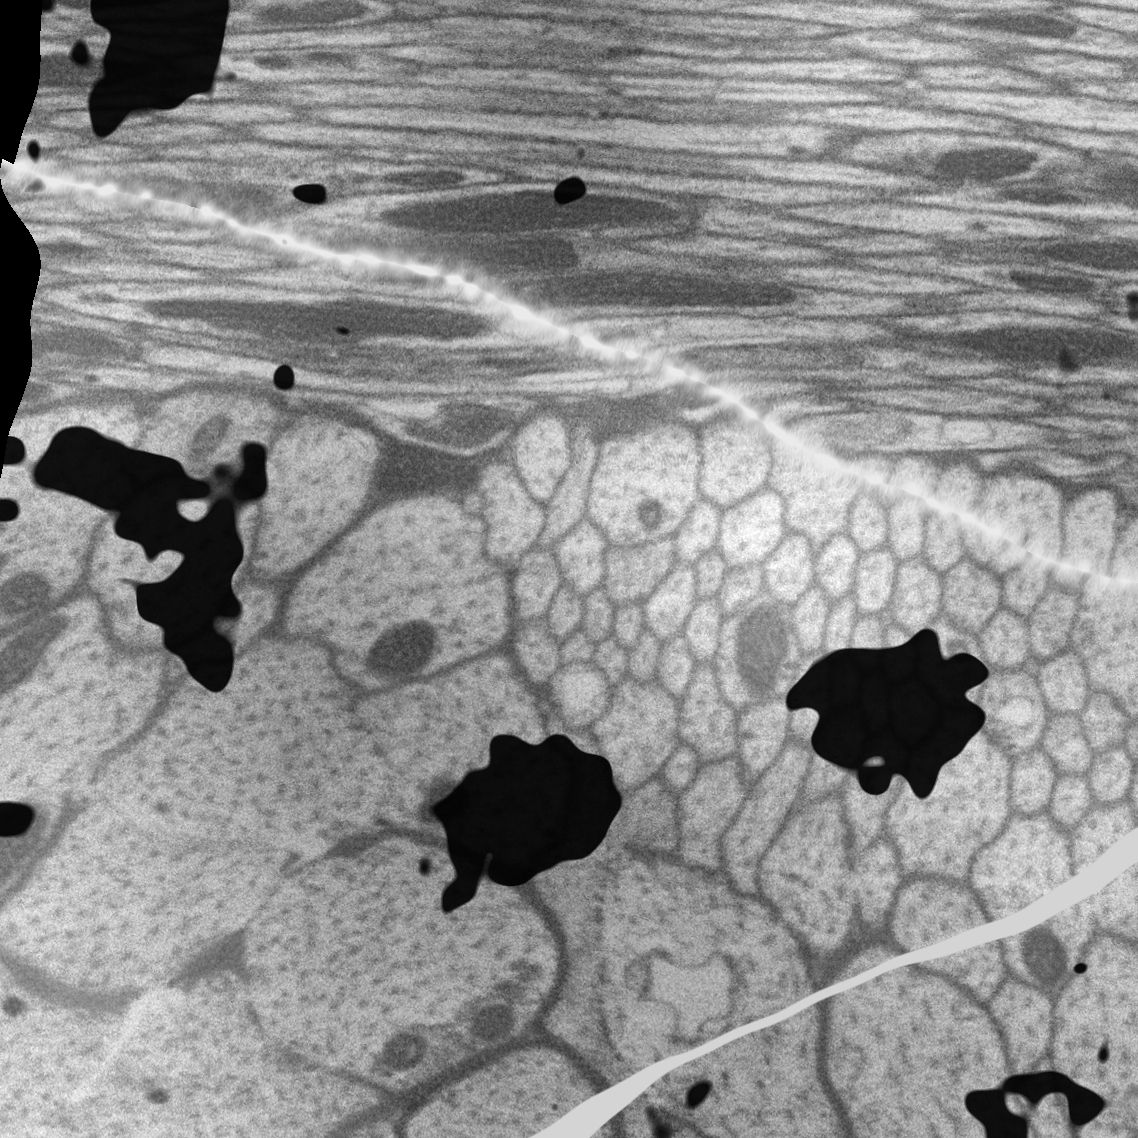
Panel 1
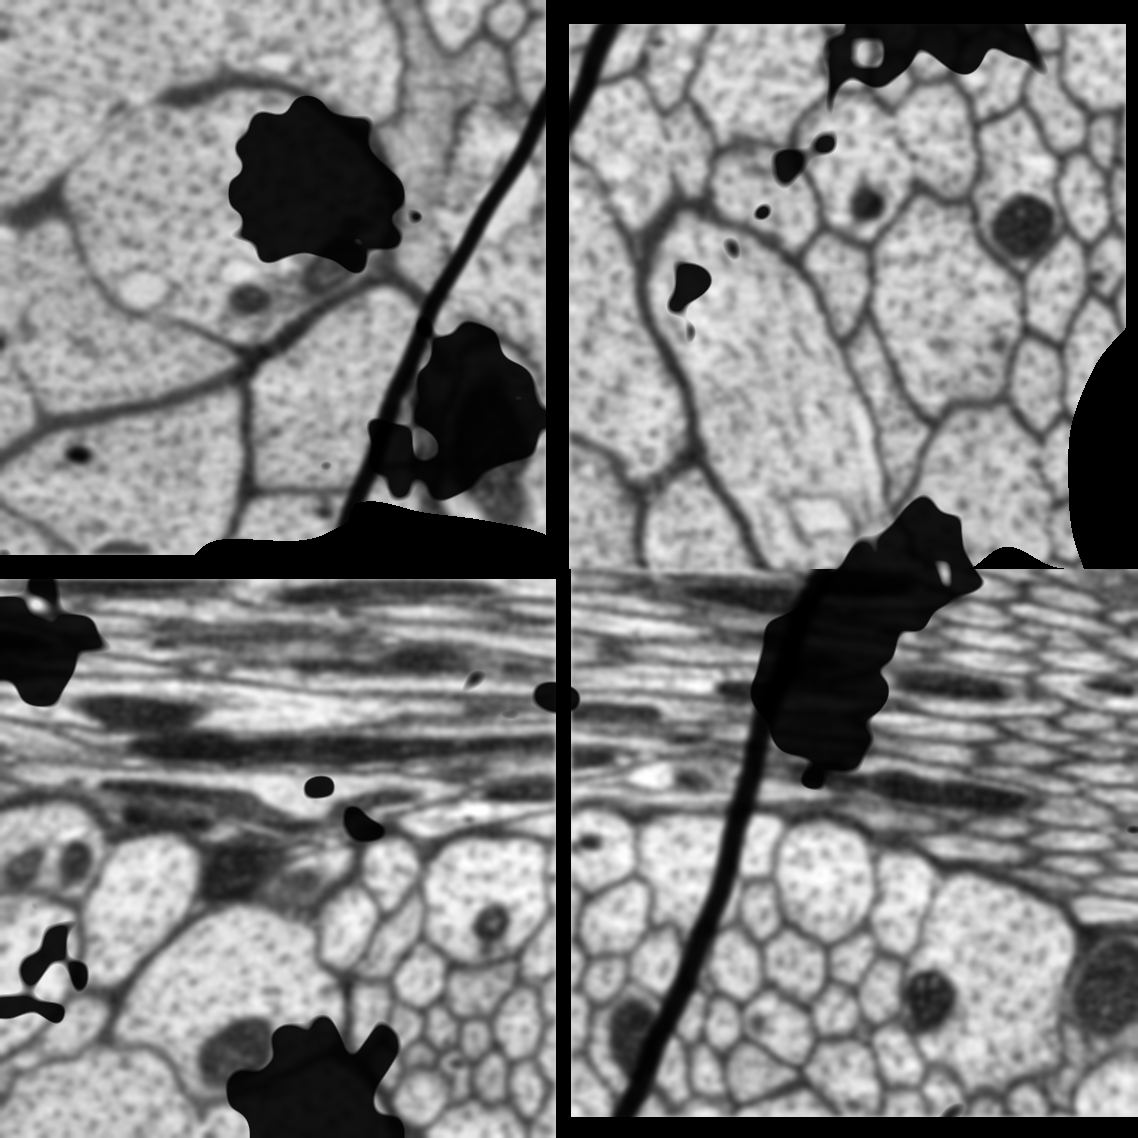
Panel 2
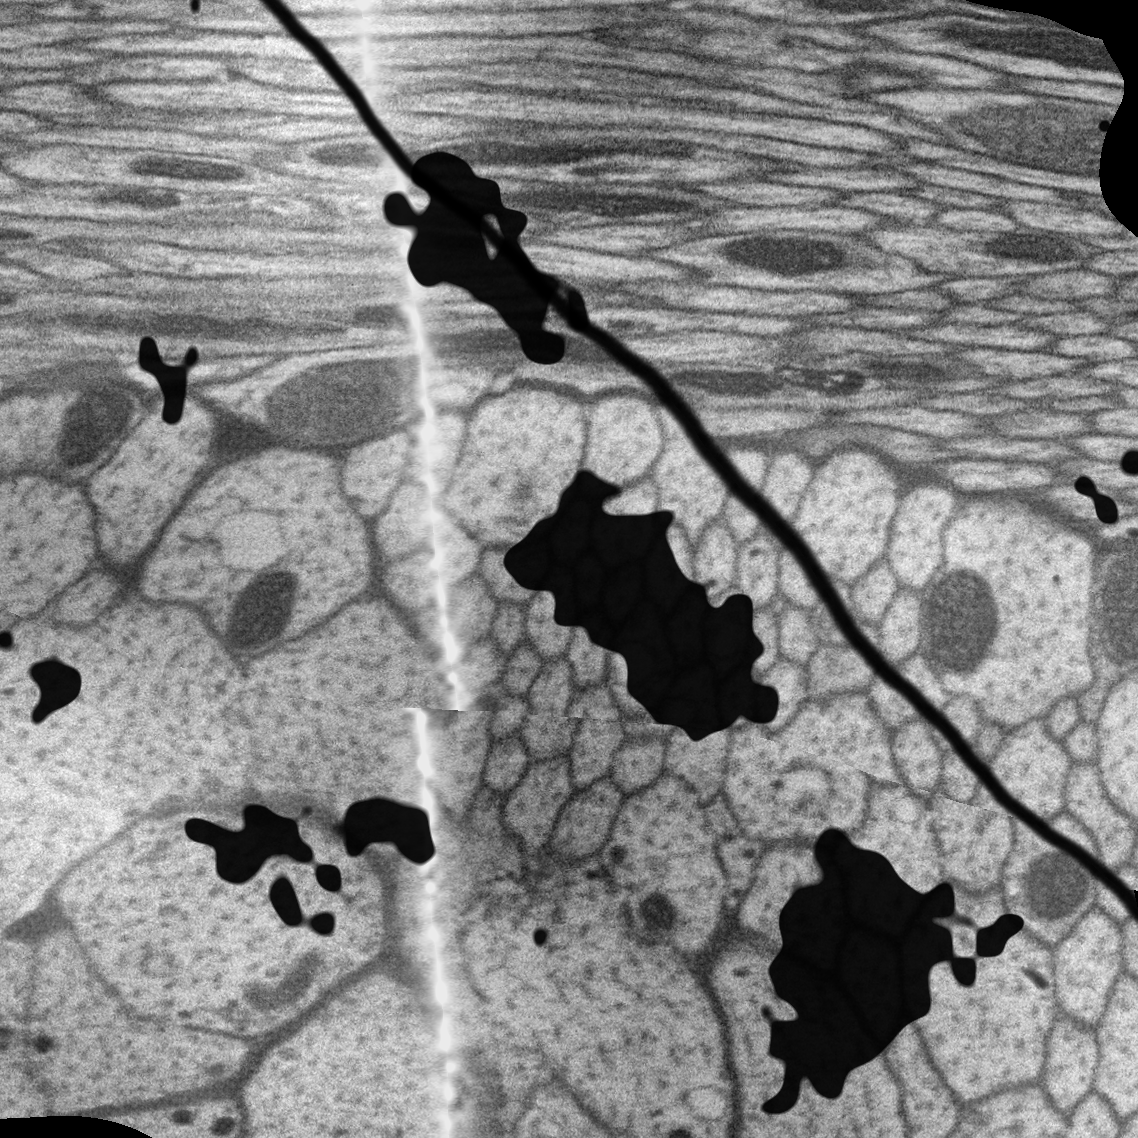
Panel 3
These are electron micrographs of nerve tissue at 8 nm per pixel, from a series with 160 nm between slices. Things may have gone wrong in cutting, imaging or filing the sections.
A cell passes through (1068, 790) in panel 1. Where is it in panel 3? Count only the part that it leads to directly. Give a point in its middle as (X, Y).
(959, 777)

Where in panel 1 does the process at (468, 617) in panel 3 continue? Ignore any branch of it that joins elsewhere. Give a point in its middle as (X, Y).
(597, 614)

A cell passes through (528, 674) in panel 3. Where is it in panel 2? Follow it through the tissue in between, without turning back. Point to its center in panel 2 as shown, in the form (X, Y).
(490, 1073)

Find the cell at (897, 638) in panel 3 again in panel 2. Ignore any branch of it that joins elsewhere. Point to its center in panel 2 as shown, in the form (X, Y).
(878, 994)

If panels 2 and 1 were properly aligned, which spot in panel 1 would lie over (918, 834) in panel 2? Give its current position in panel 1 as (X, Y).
(1106, 503)

